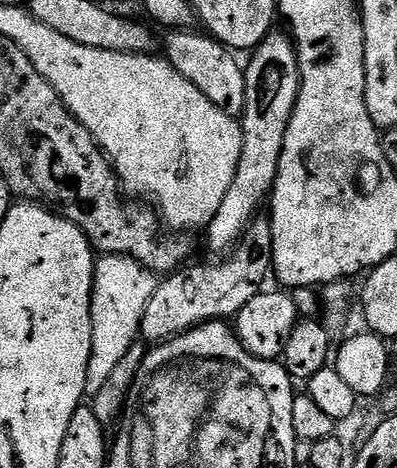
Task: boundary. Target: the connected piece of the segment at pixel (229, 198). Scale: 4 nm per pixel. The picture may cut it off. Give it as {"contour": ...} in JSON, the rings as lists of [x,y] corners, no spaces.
{"contour":[[[271,31],[261,44],[253,49],[254,56],[245,65],[246,89],[244,90],[244,110],[240,117],[242,125],[242,145],[240,162],[236,162],[236,175],[232,177],[232,186],[216,210],[216,218],[204,229],[206,244],[218,254],[226,254],[242,238],[243,232],[250,226],[254,212],[267,203],[274,191],[278,177],[280,154],[284,150],[284,134],[288,134],[288,122],[294,113],[298,101],[298,91],[302,85],[298,69],[298,49],[285,31]]]}

